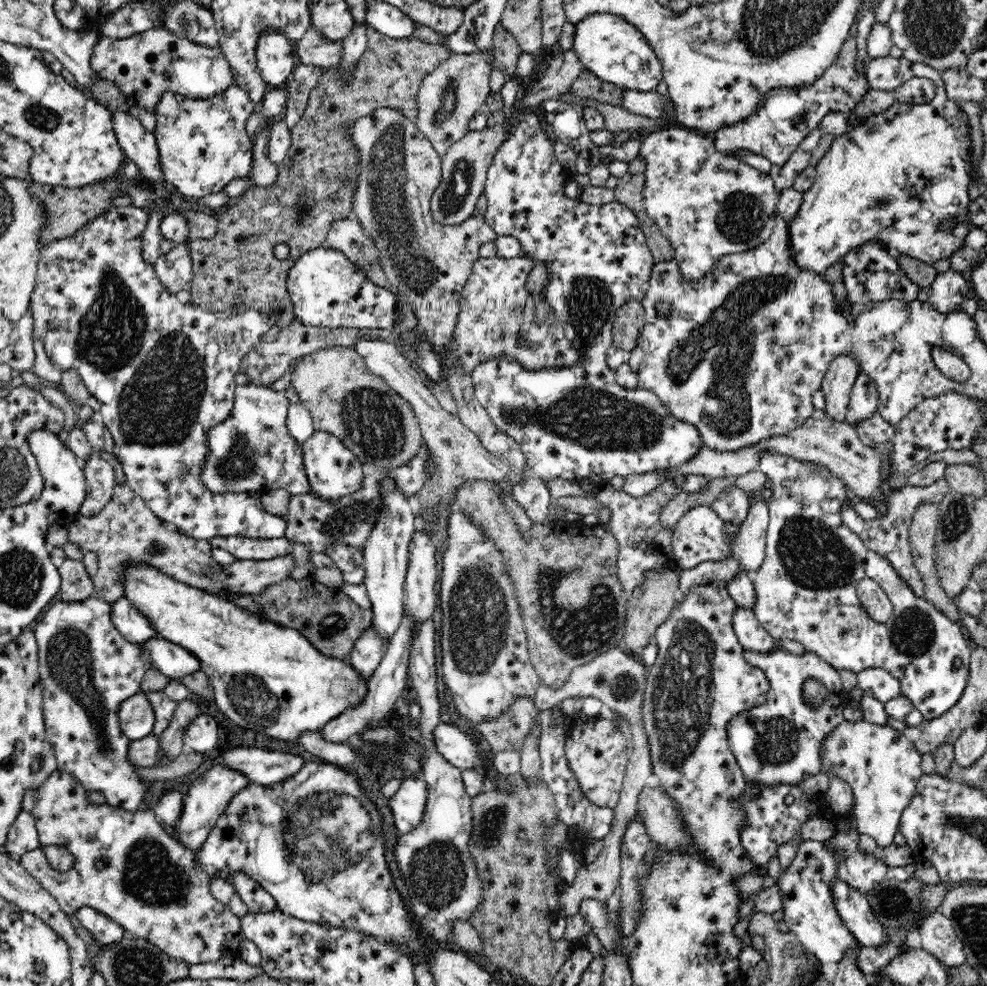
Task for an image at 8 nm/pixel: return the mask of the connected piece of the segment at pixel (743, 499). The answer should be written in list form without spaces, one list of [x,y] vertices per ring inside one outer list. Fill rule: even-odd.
[[[726,486],[710,507],[723,521],[740,526],[750,510],[751,499],[752,497],[737,486]]]

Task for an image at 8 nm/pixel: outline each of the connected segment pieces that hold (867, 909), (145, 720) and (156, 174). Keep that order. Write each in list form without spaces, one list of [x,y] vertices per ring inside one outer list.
[[[832,882],[836,911],[861,947],[882,947],[889,940],[889,930],[876,918],[866,898],[847,882]]]
[[[144,692],[126,698],[118,709],[119,725],[123,735],[135,741],[153,732],[155,712]]]
[[[111,110],[111,117],[117,141],[127,160],[136,163],[142,176],[148,181],[165,181],[159,165],[159,148],[155,134],[146,130],[140,119],[129,111]]]

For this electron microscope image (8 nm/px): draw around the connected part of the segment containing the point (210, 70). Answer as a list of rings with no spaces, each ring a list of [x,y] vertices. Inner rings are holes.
[[[160,26],[124,40],[100,36],[92,50],[90,66],[99,79],[113,81],[125,94],[129,105],[136,104],[151,113],[166,91],[207,99],[235,85],[232,68],[219,46],[196,44]]]

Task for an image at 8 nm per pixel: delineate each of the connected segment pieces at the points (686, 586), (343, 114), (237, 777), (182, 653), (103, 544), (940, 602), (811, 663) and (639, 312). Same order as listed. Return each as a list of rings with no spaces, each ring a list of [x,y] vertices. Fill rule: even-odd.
[[[733,552],[731,556],[724,561],[707,561],[688,568],[688,570],[679,570],[679,599],[688,596],[688,590],[694,586],[702,586],[708,582],[729,581],[733,576],[742,571],[740,563],[736,561]]]
[[[367,24],[366,36],[368,37],[366,50],[360,55],[358,62],[355,64],[356,68],[354,68],[352,74],[349,75],[348,84],[343,82],[343,78],[339,75],[338,69],[333,70],[332,73],[329,73],[324,69],[322,74],[320,74],[320,82],[318,82],[318,86],[316,86],[314,90],[310,91],[309,99],[300,122],[291,130],[290,150],[288,151],[286,158],[277,166],[278,176],[271,184],[271,187],[260,187],[260,185],[249,183],[243,194],[234,200],[234,204],[226,206],[219,211],[217,215],[217,231],[211,239],[187,240],[187,247],[193,266],[193,277],[189,283],[189,293],[191,294],[190,301],[193,302],[194,305],[204,306],[208,312],[217,313],[219,315],[224,315],[225,313],[232,311],[232,306],[238,304],[238,302],[241,302],[246,309],[253,308],[254,310],[271,314],[278,314],[279,312],[282,312],[284,308],[288,308],[288,306],[290,306],[290,296],[288,296],[289,292],[287,289],[287,274],[291,269],[291,266],[296,262],[297,258],[306,254],[308,250],[326,246],[325,240],[328,237],[328,230],[330,230],[334,224],[346,219],[352,210],[352,196],[354,196],[354,192],[356,192],[356,182],[358,182],[358,176],[360,176],[360,173],[358,173],[360,167],[358,167],[358,151],[352,147],[352,143],[350,143],[347,138],[343,138],[342,130],[344,130],[346,126],[354,124],[359,118],[368,116],[371,112],[374,112],[374,110],[379,109],[380,107],[392,107],[402,111],[402,114],[406,115],[409,119],[416,119],[418,114],[417,94],[418,91],[420,91],[422,82],[424,82],[424,78],[428,76],[430,72],[434,71],[437,66],[440,66],[444,60],[452,56],[452,52],[446,50],[444,45],[428,44],[427,42],[418,40],[416,37],[393,39],[384,36],[384,34],[380,34],[375,28],[372,28]],[[278,244],[286,244],[286,246],[288,246],[289,256],[286,259],[281,260],[274,255],[273,250]],[[234,266],[276,266],[276,268],[234,268]]]
[[[214,764],[212,768],[193,780],[186,790],[186,795],[183,796],[182,814],[174,826],[175,839],[184,848],[197,851],[208,838],[212,828],[216,826],[218,818],[224,814],[232,797],[248,783],[249,780],[237,770],[219,764]]]
[[[160,637],[149,638],[140,644],[143,647],[143,658],[172,680],[200,671],[200,661],[189,650],[174,642]]]
[[[127,482],[114,486],[114,496],[100,514],[93,517],[80,515],[69,525],[68,540],[76,544],[82,553],[93,552],[98,555],[99,568],[93,582],[95,593],[100,599],[110,603],[125,597],[121,572],[130,564],[148,564],[157,570],[174,577],[194,588],[212,593],[226,600],[236,595],[256,595],[264,588],[282,582],[291,576],[295,568],[292,554],[274,560],[236,560],[224,566],[212,558],[212,546],[207,540],[187,536],[184,531],[158,518],[145,501],[132,494]]]
[[[922,503],[916,507],[908,536],[911,556],[924,583],[924,597],[952,621],[964,626],[956,603],[950,600],[938,581],[934,547],[938,529],[938,506],[939,504]]]
[[[776,648],[768,652],[745,650],[743,655],[748,664],[764,671],[769,682],[767,702],[741,712],[727,724],[729,749],[735,756],[744,778],[764,785],[798,785],[802,780],[820,774],[822,742],[844,719],[838,700],[843,691],[838,669],[810,651],[796,655]],[[807,678],[819,680],[832,692],[829,704],[813,709],[804,701],[801,690]]]
[[[628,300],[620,306],[612,326],[614,347],[630,352],[636,348],[641,328],[646,324],[645,310],[638,300]]]

